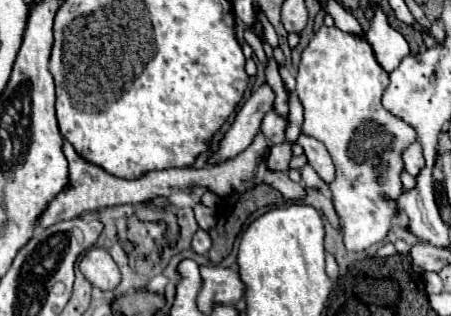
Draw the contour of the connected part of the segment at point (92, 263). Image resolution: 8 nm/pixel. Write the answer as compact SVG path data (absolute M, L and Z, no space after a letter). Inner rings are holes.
M91 247L91 249L87 249L87 251L79 257L77 265L79 265L81 273L83 273L93 285L97 285L97 287L101 287L101 289L111 291L111 289L115 289L115 287L119 285L119 281L121 281L121 273L119 273L115 261L113 261L111 255L109 255L105 249L101 249L101 247Z

